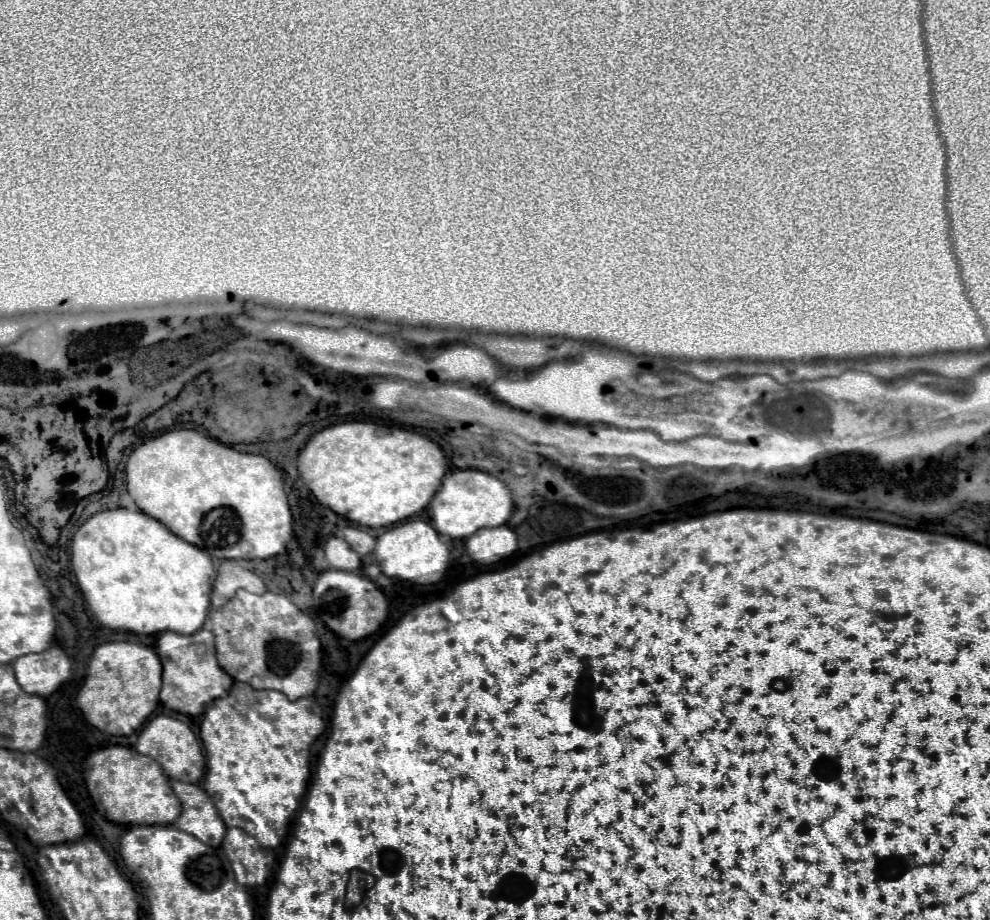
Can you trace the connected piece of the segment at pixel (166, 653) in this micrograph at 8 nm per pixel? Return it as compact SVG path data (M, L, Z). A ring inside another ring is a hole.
M201 629L193 635L179 635L173 631L165 631L159 635L155 651L163 663L161 703L171 711L193 717L201 715L213 699L225 697L229 687L233 685L231 675L225 669L221 669L217 663L215 637L207 629Z

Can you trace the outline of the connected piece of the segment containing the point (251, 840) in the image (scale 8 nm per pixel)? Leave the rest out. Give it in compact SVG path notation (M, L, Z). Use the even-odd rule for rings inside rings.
M227 829L221 847L231 861L237 883L255 887L267 881L269 869L265 863L265 851L255 837L247 835L243 829Z

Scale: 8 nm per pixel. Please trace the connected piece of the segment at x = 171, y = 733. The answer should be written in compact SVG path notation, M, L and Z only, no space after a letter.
M157 715L151 721L147 721L139 733L139 741L137 741L135 749L141 755L149 755L151 759L155 759L163 767L163 771L169 779L177 779L177 781L185 781L185 783L199 783L199 779L203 777L205 757L203 757L201 745L197 741L197 737L193 735L193 731L175 717Z

